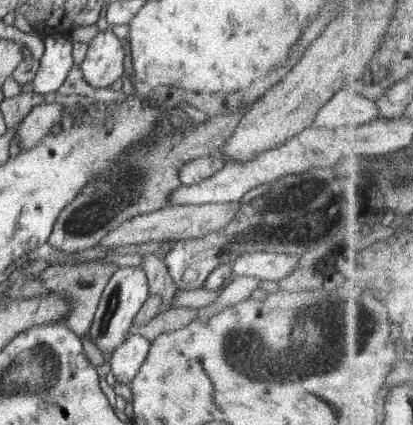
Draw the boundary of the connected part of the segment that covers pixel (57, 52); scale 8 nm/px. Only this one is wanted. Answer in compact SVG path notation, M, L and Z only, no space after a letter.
M48 35L43 37L45 51L39 60L39 69L32 80L32 93L47 95L55 93L65 84L66 76L74 67L72 42L64 35Z

